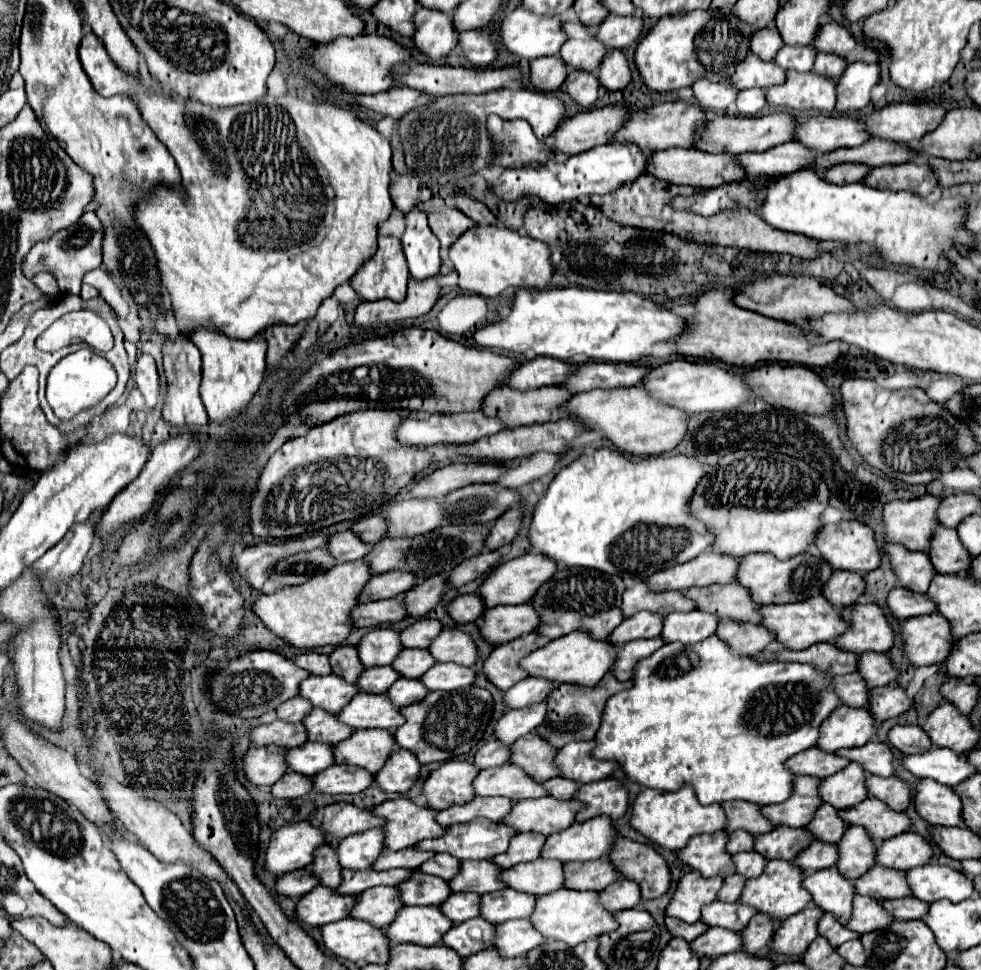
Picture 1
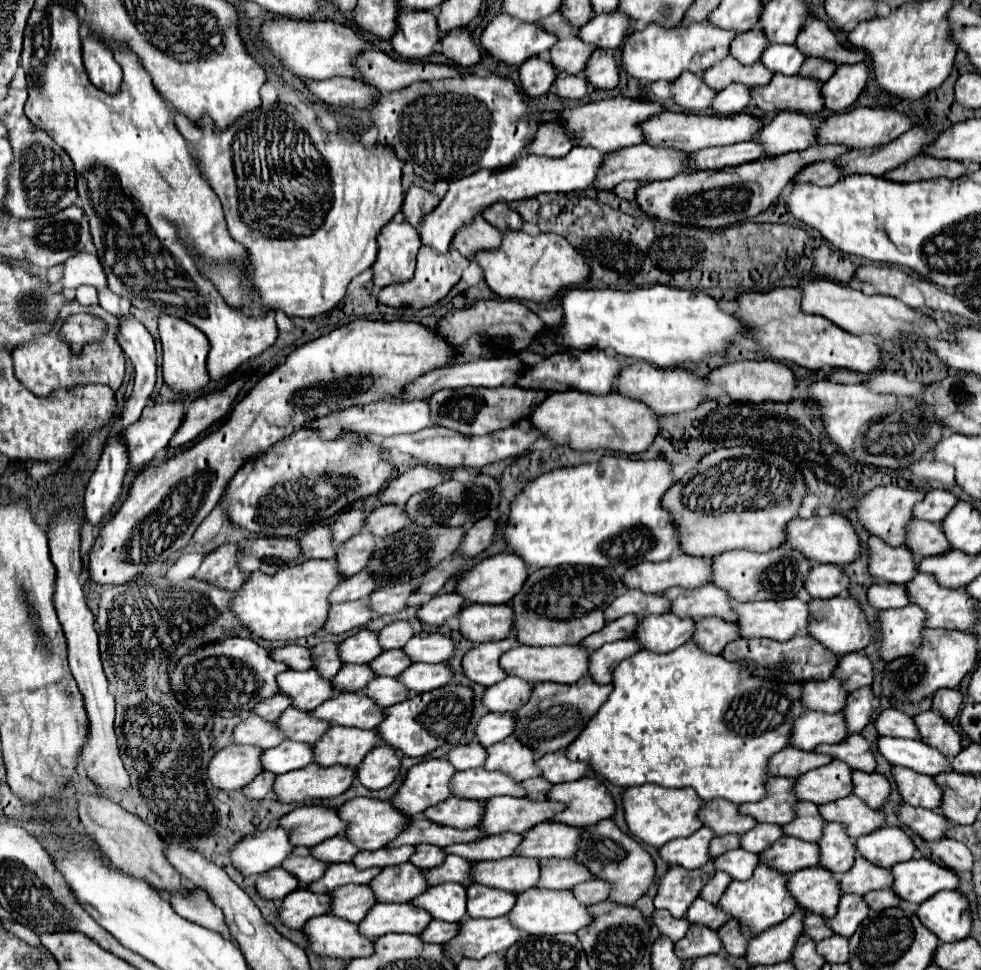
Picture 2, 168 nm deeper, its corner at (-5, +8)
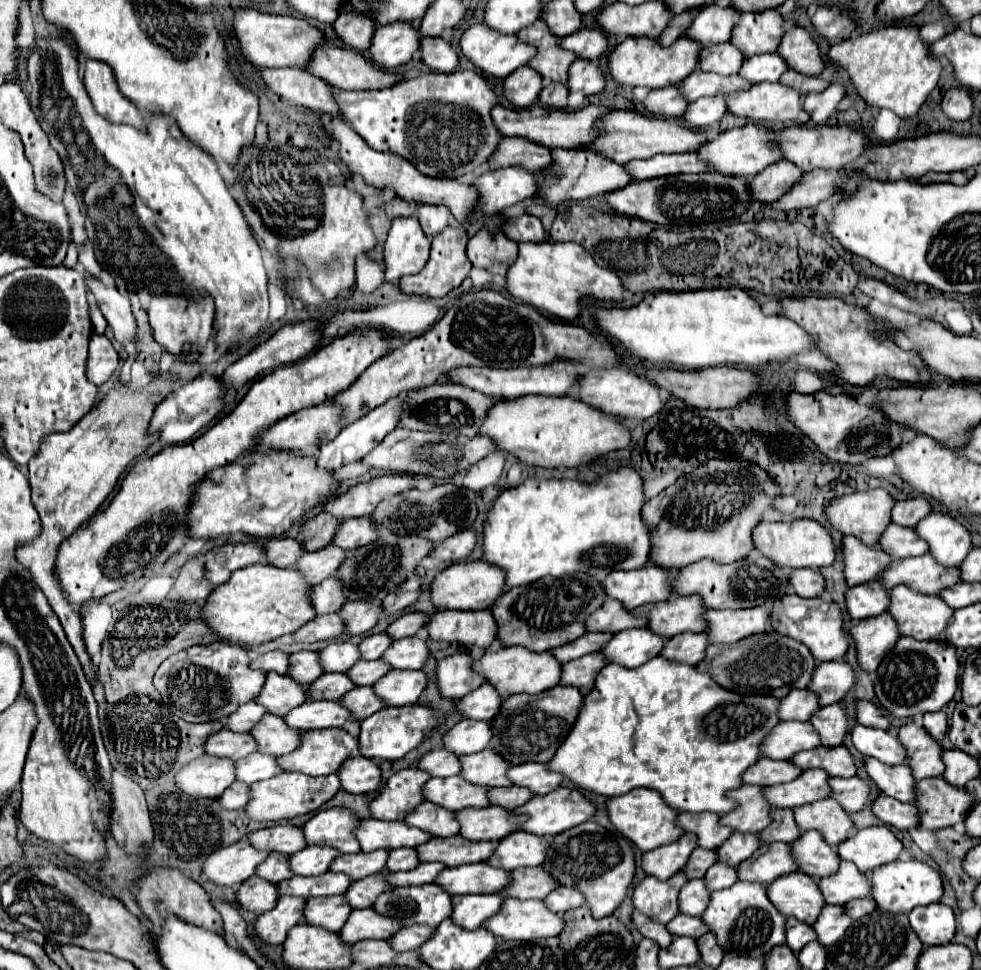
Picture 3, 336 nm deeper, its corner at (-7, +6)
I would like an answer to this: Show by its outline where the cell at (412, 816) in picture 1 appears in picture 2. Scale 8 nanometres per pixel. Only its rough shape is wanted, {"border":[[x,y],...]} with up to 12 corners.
{"border":[[391,800],[337,808],[361,850],[385,848],[411,822]]}

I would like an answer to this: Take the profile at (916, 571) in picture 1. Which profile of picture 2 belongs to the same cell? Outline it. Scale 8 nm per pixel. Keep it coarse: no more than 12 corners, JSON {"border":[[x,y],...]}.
{"border":[[869,538],[871,574],[907,584],[919,560],[907,546]]}

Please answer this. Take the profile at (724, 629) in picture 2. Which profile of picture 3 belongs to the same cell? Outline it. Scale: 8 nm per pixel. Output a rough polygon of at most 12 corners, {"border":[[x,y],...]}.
{"border":[[683,632],[661,650],[669,662],[695,666],[705,656],[707,634]]}

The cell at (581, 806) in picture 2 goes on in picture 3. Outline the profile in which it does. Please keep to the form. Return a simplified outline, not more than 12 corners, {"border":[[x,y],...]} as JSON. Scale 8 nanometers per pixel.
{"border":[[575,788],[533,796],[511,812],[523,832],[553,836],[591,820],[595,806]]}

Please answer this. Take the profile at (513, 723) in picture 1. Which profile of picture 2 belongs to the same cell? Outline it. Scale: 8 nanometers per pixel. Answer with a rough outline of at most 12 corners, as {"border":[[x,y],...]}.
{"border":[[489,712],[477,728],[479,744],[511,736],[515,712]]}

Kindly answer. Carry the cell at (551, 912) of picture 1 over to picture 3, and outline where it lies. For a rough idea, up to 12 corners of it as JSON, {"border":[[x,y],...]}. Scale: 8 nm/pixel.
{"border":[[507,898],[483,928],[501,940],[561,932],[543,900]]}

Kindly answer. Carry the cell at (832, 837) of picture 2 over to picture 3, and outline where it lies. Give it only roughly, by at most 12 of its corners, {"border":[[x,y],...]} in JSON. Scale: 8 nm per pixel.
{"border":[[815,830],[791,842],[799,872],[813,880],[833,874],[837,850]]}

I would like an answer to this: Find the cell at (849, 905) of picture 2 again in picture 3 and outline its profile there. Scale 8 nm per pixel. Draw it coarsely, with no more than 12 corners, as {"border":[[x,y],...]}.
{"border":[[823,906],[813,930],[831,946],[851,926],[843,906]]}

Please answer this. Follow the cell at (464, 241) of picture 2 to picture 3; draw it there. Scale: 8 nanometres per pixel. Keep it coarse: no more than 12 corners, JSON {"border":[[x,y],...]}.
{"border":[[479,230],[467,244],[475,268],[505,276],[519,244]]}

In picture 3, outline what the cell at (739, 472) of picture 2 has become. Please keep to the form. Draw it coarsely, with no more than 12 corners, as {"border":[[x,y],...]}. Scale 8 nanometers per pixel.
{"border":[[713,460],[641,508],[649,560],[681,568],[753,550],[779,486]]}

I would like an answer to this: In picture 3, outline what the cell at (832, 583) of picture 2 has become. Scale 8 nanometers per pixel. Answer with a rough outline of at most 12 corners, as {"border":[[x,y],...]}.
{"border":[[799,568],[789,576],[797,596],[815,598],[825,592],[817,568]]}

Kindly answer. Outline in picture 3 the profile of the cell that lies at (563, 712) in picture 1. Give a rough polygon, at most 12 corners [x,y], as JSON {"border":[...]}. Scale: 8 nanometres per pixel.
{"border":[[575,686],[513,694],[489,722],[511,766],[549,762],[581,708]]}

